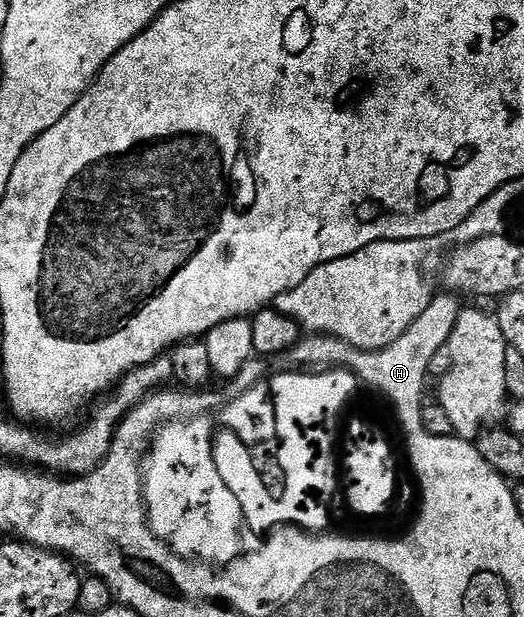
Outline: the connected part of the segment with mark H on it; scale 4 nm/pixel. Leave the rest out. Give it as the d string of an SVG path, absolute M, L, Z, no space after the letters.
M433 295L430 306L426 306L422 318L418 318L414 326L410 326L410 330L406 330L406 334L402 334L402 338L398 338L389 348L380 348L377 352L354 348L336 336L316 334L308 340L305 339L300 342L300 352L304 352L302 373L329 372L339 369L343 364L355 368L368 382L384 388L398 402L402 418L406 420L410 444L418 444L418 441L426 446L436 444L441 437L430 435L422 423L421 410L426 402L424 386L426 378L429 379L430 376L430 358L434 358L438 350L448 347L448 339L462 311L462 304L459 304L461 301L455 295L443 295Z

